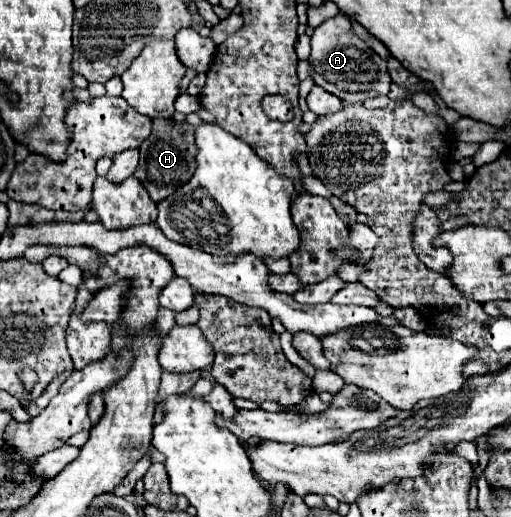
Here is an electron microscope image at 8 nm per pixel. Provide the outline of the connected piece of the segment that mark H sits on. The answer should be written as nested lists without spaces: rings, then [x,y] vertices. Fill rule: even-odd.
[[[157,118],[153,120],[153,132],[149,134],[149,138],[143,140],[139,152],[141,158],[135,170],[135,178],[145,186],[153,202],[161,202],[167,196],[171,196],[175,190],[185,186],[195,174],[195,154],[197,154],[195,126],[191,126],[189,122]]]

